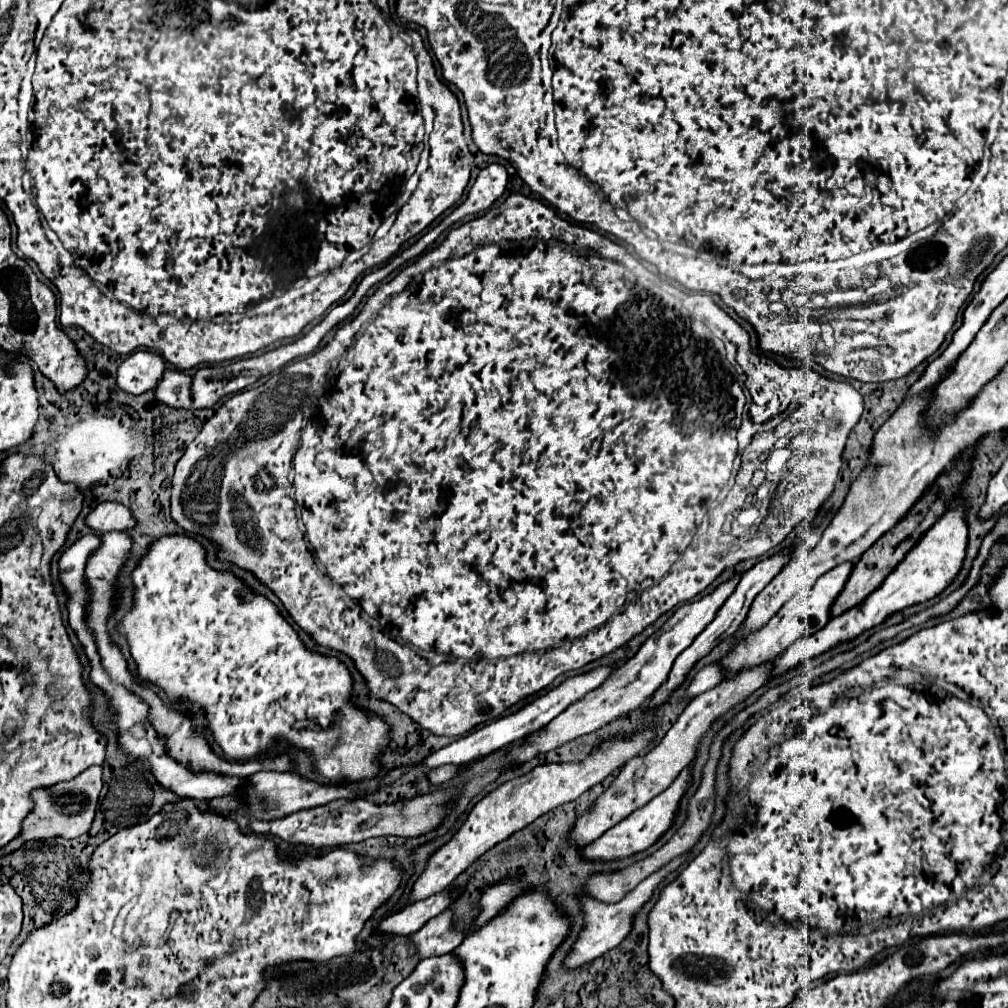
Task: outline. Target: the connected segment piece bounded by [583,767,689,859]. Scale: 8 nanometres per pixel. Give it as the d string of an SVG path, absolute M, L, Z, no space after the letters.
M689 767L679 773L679 777L671 783L669 789L665 789L655 799L651 799L647 805L635 809L621 823L617 823L615 827L611 827L609 831L605 831L603 837L599 837L597 841L593 841L583 851L583 855L585 857L591 857L591 859L619 859L619 857L629 857L629 855L633 855L637 851L645 851L649 845L653 845L671 827L673 817L677 813L677 803L683 797L687 783L689 783Z

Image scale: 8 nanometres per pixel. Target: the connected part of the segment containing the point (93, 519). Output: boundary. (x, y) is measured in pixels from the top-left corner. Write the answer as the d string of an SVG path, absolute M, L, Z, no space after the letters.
M107 501L107 503L99 503L85 517L85 525L97 533L107 533L107 531L125 531L125 529L133 527L135 521L127 507L123 507L121 503L115 503L115 501Z

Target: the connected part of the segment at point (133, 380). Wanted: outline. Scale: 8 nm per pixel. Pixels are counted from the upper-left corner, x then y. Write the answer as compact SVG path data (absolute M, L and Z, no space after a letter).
M135 351L117 369L117 385L131 393L141 395L157 385L165 371L165 363L157 353Z

